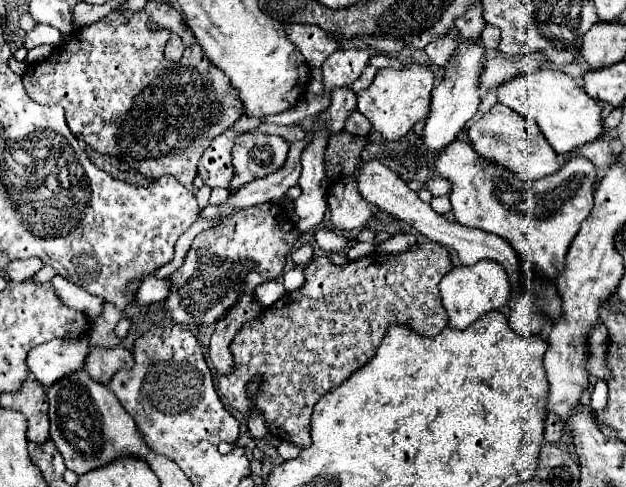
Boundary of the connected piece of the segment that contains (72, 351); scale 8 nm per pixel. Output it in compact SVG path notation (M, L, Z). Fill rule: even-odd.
M87 336L71 340L55 338L51 342L33 348L29 352L27 366L37 382L41 382L45 388L51 388L55 380L61 380L63 376L81 370L87 354L89 354Z

